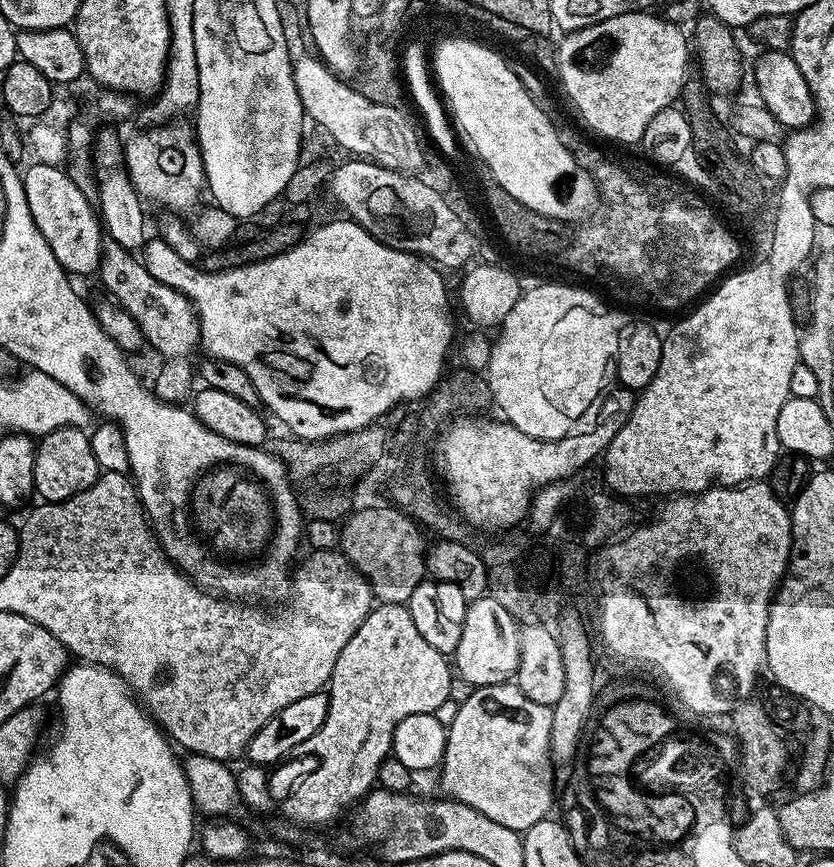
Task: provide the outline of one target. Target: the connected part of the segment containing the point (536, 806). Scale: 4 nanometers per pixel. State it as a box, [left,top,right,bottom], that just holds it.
[439,682,552,834]

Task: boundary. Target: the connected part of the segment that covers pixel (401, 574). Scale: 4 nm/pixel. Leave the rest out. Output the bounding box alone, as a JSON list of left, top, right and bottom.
[339,507,426,605]

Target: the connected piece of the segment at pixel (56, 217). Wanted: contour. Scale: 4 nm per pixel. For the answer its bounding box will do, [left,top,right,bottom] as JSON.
[23,162,106,277]

